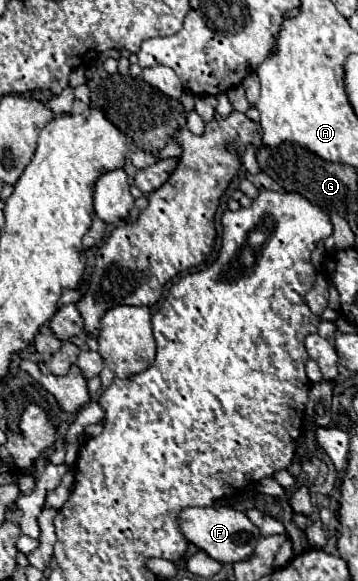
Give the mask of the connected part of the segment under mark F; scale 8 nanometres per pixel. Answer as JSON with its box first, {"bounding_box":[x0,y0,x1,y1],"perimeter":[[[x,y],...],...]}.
{"bounding_box":[179,507,261,563],"perimeter":[[[187,507],[179,513],[179,525],[193,545],[221,563],[237,563],[249,559],[257,541],[261,539],[257,525],[253,525],[247,515],[233,507]]]}

